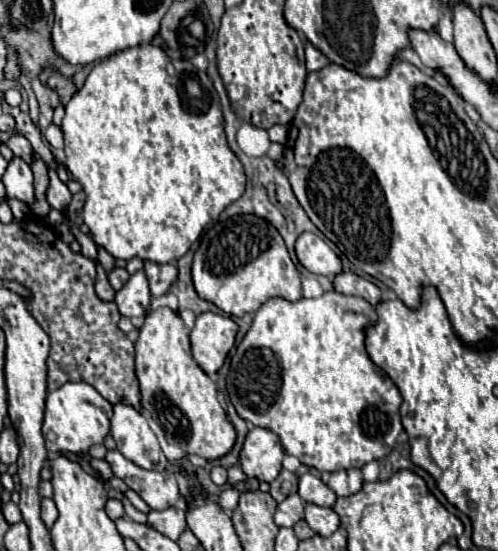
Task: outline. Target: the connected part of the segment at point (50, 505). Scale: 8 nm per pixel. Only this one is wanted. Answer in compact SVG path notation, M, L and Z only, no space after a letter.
M42 499L42 503L40 503L40 517L42 517L46 529L50 529L54 525L54 521L58 519L58 509L56 509L52 499Z

